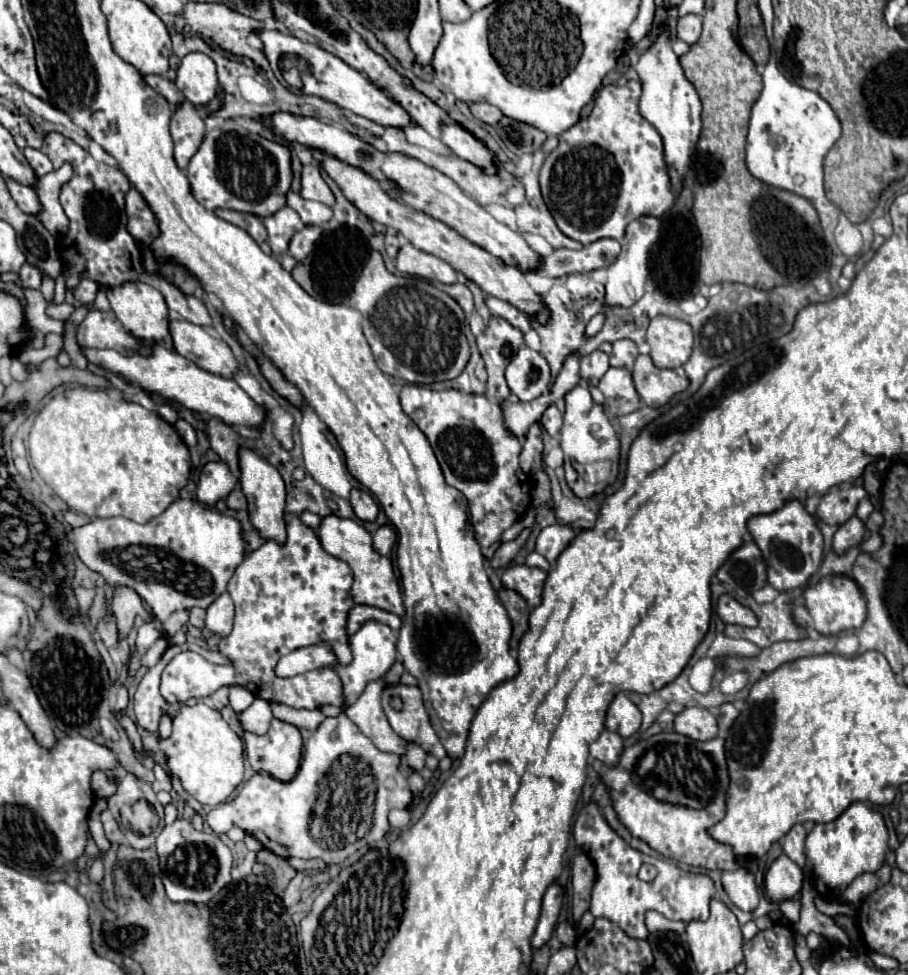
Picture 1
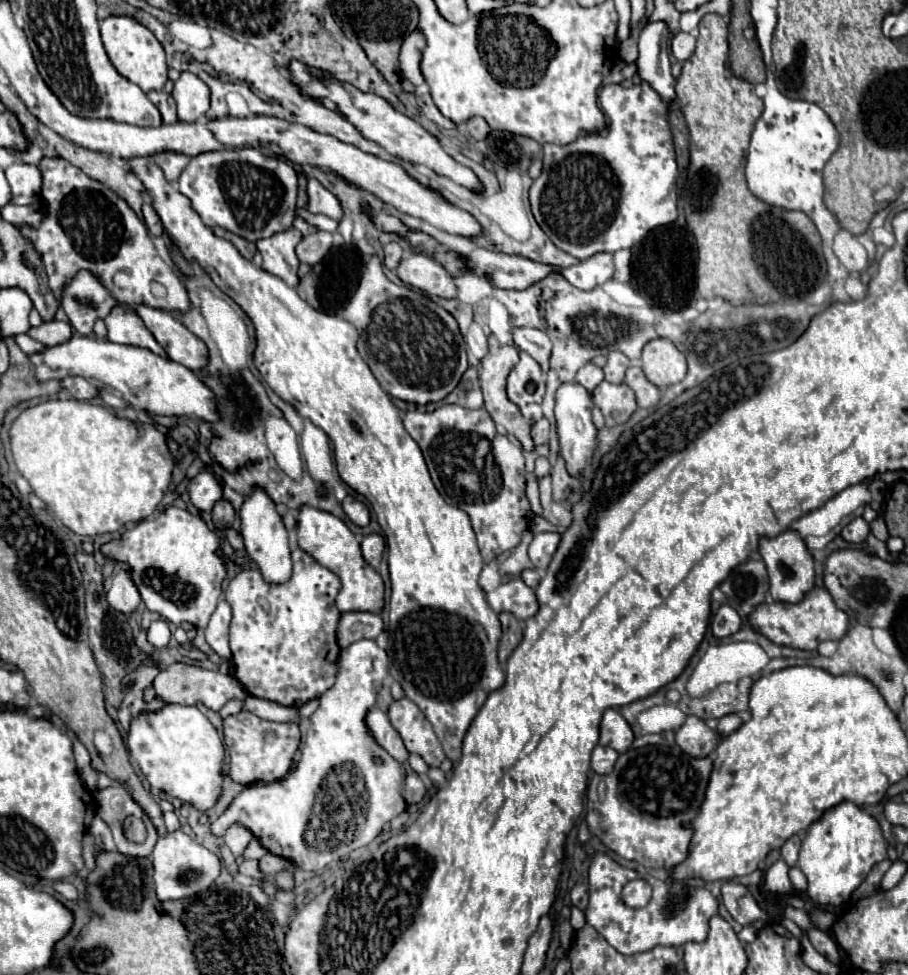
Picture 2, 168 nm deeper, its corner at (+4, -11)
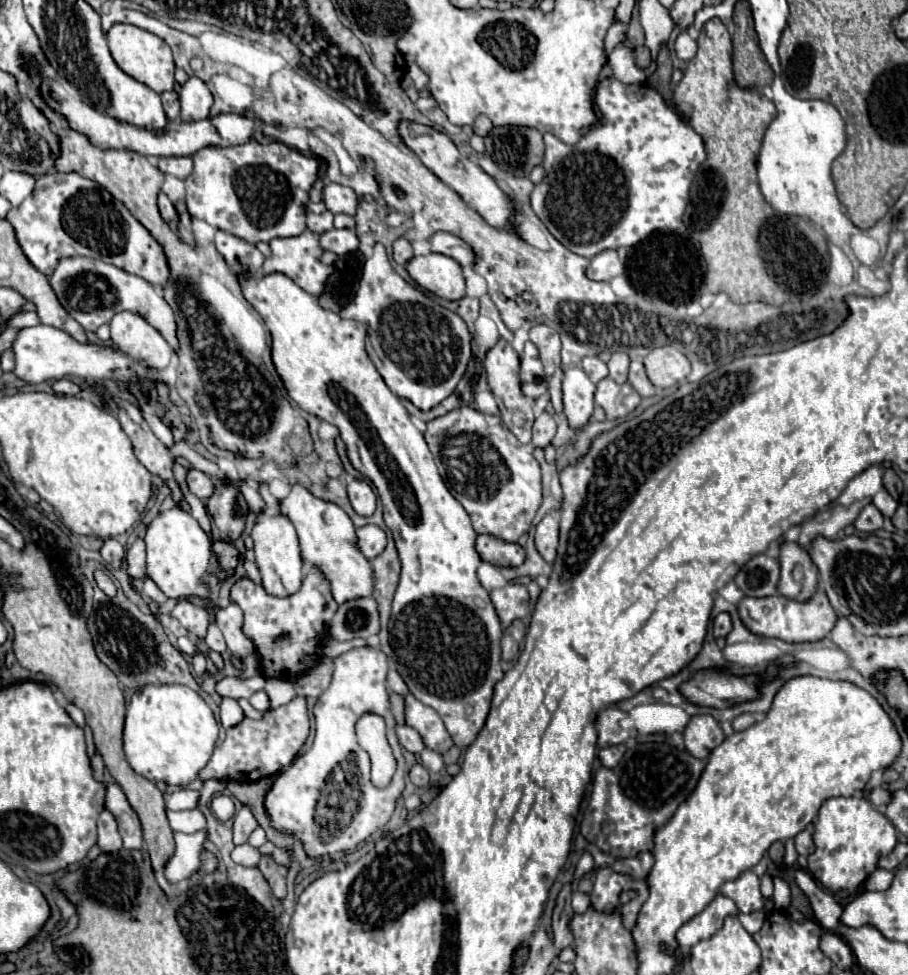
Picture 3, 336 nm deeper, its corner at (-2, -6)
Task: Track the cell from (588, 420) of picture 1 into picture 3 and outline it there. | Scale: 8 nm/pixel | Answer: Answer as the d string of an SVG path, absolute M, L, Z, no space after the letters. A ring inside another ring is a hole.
M567 368L563 378L563 406L573 430L583 430L595 408L595 384L581 368Z

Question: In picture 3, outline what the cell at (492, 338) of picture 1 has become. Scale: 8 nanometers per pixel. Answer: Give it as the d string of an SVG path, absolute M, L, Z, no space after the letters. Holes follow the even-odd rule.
M499 338L499 342L487 352L485 356L485 372L487 372L487 382L489 388L497 400L503 424L523 442L529 444L531 442L531 426L533 426L533 400L523 396L521 386L519 386L519 356L513 350L513 346L509 342L505 342L503 338Z

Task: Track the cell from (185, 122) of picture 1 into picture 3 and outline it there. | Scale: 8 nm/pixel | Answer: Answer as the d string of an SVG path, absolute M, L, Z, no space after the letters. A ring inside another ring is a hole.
M171 156L159 158L159 170L163 174L173 174L177 178L187 178L193 170L193 160L189 156Z

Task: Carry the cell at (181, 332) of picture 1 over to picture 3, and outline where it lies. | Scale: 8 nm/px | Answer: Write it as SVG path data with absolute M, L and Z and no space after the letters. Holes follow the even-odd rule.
M63 258L55 268L55 274L49 278L59 302L63 308L87 330L95 332L101 324L107 324L117 312L129 310L143 316L155 330L163 334L173 350L179 350L177 340L177 322L171 306L167 306L163 292L135 274L127 274L111 264L103 264L93 258Z

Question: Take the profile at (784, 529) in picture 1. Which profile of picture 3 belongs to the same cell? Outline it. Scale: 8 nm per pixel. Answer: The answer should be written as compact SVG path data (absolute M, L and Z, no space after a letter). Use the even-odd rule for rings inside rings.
M797 542L781 544L779 564L781 564L779 594L797 602L805 602L807 598L811 598L811 594L815 594L819 576L817 566Z

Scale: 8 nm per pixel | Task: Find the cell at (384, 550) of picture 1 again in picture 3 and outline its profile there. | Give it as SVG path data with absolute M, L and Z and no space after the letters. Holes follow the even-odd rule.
M363 526L363 528L357 528L357 546L359 550L363 552L365 558L373 560L377 558L385 546L387 546L387 538L385 538L385 532L379 528L379 526Z

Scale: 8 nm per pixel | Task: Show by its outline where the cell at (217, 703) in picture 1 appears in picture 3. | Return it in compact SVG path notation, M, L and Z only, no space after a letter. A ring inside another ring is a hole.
M257 674L257 676L251 676L251 678L243 678L243 676L225 676L217 682L215 690L221 698L233 698L233 700L239 700L239 698L249 698L251 694L263 690L265 686L265 678L263 674Z

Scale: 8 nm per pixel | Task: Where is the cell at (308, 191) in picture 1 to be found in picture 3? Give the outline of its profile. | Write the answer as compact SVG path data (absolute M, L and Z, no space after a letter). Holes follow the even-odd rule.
M327 182L325 184L325 188L323 188L323 202L325 202L327 210L333 212L333 214L343 212L343 214L353 216L355 208L357 208L355 192L351 188L335 184L335 182Z

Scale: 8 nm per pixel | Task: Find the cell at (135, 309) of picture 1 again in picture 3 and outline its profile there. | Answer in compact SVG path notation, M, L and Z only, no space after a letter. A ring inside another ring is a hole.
M127 310L113 316L111 342L127 352L137 364L157 370L167 368L175 354L175 350L147 320Z

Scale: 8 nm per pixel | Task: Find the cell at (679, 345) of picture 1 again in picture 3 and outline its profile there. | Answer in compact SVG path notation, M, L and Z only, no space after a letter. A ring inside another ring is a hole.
M659 346L645 356L645 368L649 380L657 388L671 388L677 382L685 380L691 372L687 356L675 346Z

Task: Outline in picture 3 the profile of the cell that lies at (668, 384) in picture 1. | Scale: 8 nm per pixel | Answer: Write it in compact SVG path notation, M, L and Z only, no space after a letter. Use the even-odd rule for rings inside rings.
M633 360L629 368L629 382L631 386L641 394L641 398L651 398L655 396L657 388L651 384L651 380L645 374L645 366L641 360Z

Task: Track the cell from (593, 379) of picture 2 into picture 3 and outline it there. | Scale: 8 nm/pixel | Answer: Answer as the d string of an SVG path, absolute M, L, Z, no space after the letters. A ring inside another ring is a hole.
M597 356L583 358L583 364L581 366L583 366L585 374L591 378L591 382L595 382L595 384L607 376L607 364L601 362Z

